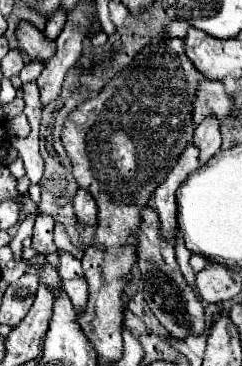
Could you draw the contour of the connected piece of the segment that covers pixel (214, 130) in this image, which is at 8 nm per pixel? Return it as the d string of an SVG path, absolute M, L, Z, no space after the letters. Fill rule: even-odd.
M205 119L197 125L193 145L199 149L199 163L207 163L215 151L221 149L221 135L219 135L219 123L215 119Z

